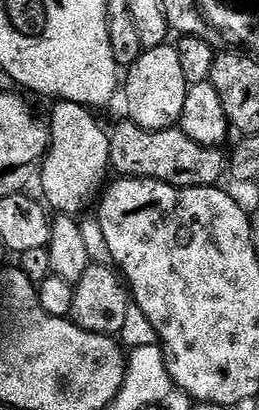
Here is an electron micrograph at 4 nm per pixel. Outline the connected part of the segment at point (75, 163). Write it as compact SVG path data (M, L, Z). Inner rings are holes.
M57 101L47 119L50 143L41 165L41 185L44 202L61 215L77 215L93 189L97 179L109 169L110 143L108 132L97 123L88 106L74 101Z

